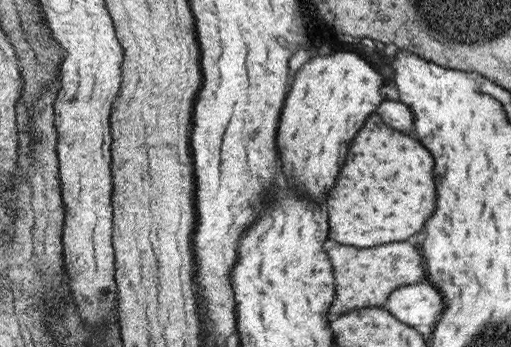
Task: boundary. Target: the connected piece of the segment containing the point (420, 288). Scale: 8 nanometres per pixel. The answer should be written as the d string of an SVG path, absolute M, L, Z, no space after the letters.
M417 283L397 289L397 293L393 293L393 301L389 301L385 309L389 309L389 313L397 313L397 317L401 317L407 325L431 329L431 325L435 325L441 317L443 299L435 287Z

